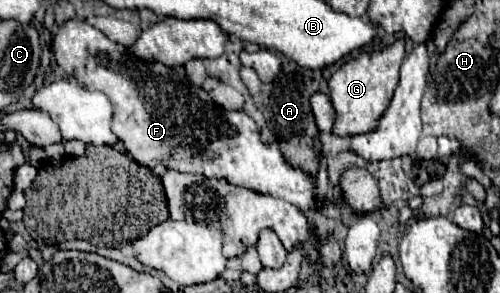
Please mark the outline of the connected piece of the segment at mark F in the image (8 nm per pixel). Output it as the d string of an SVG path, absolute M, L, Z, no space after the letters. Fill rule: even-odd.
M110 16L88 18L88 22L80 22L80 20L64 22L52 38L52 52L54 52L58 66L70 78L74 78L82 88L104 92L110 98L112 110L114 110L112 132L118 136L124 150L128 152L128 156L134 162L148 166L148 168L154 168L160 162L168 170L198 172L208 178L226 178L230 184L244 186L244 188L250 188L256 192L268 192L274 198L282 198L282 200L294 204L296 208L300 208L302 212L324 208L326 200L320 200L316 194L316 178L310 176L302 168L290 166L286 162L278 142L274 142L274 144L262 142L260 132L248 114L224 110L222 106L218 106L210 98L210 94L204 88L192 84L184 74L178 74L174 68L170 68L162 62L146 62L146 60L140 60L134 54L130 54L128 46L136 44L134 40L138 38L140 28L136 28L130 22L110 18Z

